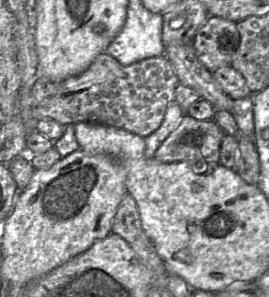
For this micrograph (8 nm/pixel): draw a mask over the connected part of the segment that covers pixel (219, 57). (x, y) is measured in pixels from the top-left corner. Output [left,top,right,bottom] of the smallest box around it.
[193,16,240,73]

